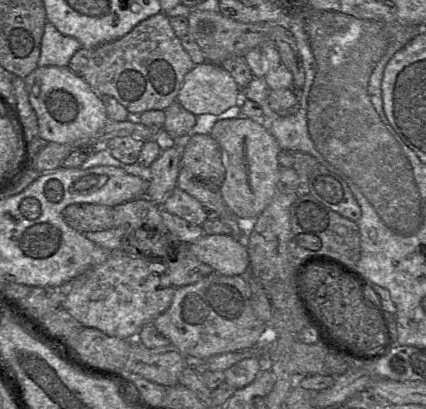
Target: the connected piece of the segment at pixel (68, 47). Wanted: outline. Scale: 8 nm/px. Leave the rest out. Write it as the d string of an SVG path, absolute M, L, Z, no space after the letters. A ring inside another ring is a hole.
M47 21L41 40L38 66L68 66L72 56L82 47L77 39L63 35L52 23Z

